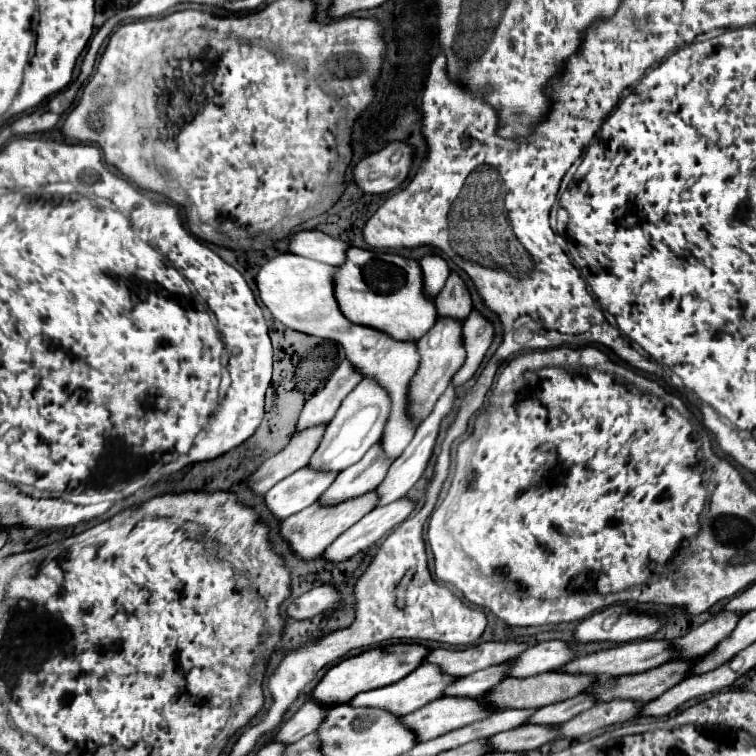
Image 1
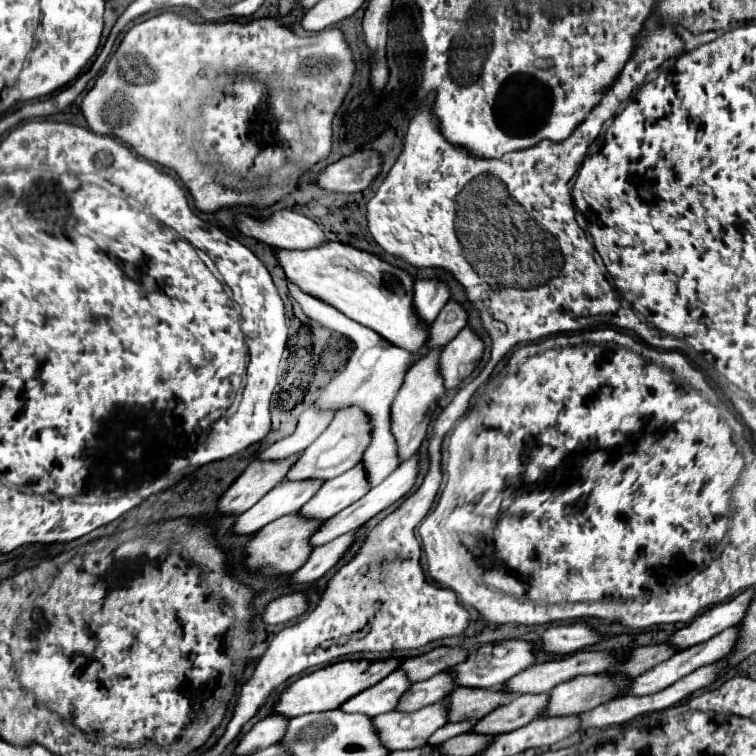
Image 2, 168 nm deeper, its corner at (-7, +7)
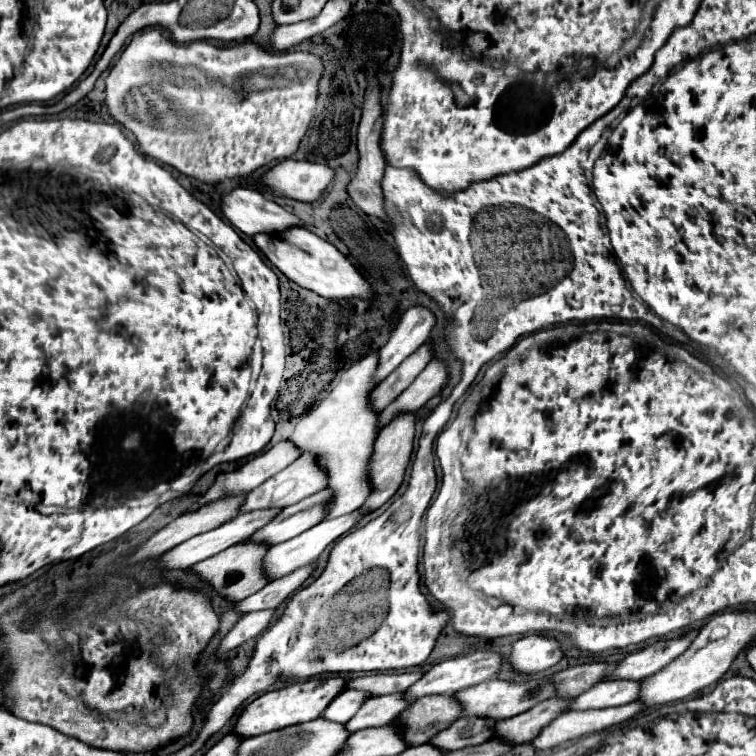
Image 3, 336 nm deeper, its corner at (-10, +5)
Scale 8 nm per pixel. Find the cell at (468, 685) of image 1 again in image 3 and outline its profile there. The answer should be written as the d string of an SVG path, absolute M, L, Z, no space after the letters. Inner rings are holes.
M395 693L395 695L385 695L385 697L373 697L367 699L367 703L363 705L361 711L357 711L353 715L353 719L347 721L347 729L351 733L367 729L367 727L383 727L389 721L393 721L403 707L409 707L411 703L403 699L403 693Z

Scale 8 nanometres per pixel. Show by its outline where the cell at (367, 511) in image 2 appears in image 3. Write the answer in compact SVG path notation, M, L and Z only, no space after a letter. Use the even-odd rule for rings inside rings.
M357 509L357 511L353 511L353 513L347 513L347 515L339 517L339 519L331 519L331 521L319 523L319 525L307 529L305 533L301 533L301 535L289 539L289 541L285 541L285 543L279 543L279 545L269 547L269 551L267 551L267 555L263 557L263 563L261 563L267 581L279 579L279 577L283 577L283 575L287 575L287 573L299 569L299 567L305 567L305 565L313 563L313 561L323 553L323 549L325 549L327 545L335 543L339 537L343 537L345 533L349 533L349 531L359 523L359 519L361 519L363 515L365 515L365 513L363 513L361 509Z

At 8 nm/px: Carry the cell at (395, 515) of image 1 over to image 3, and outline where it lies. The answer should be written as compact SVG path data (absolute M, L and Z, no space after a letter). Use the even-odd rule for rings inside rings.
M307 565L307 567L301 567L299 571L293 571L285 577L281 577L281 579L267 583L257 593L235 603L235 611L241 613L241 615L247 615L247 613L253 613L253 611L275 609L283 599L287 599L295 589L299 589L303 585L303 581L311 575L311 571L313 571L313 565Z

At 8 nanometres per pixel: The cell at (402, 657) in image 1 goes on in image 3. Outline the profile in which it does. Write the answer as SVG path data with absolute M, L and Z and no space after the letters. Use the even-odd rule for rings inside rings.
M319 677L319 679L309 679L309 681L301 681L301 683L293 683L287 685L283 689L275 689L269 691L261 697L257 697L255 701L251 701L243 713L239 715L233 733L239 735L241 739L249 739L255 735L263 735L269 731L277 731L295 723L305 723L311 719L317 719L327 705L333 701L333 697L337 697L343 691L343 683L345 679L341 677Z

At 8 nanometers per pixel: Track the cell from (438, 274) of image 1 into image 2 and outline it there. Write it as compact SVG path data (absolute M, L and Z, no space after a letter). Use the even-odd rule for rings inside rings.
M438 277L416 281L414 285L414 307L424 323L432 323L440 309L450 299L450 289Z

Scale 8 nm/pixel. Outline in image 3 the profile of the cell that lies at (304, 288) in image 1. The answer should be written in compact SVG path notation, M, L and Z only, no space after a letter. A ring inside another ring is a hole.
M371 351L367 357L353 363L343 373L339 385L299 419L295 431L289 437L291 445L299 449L301 455L313 455L325 467L325 489L329 489L333 497L329 503L329 513L323 521L359 509L371 493L371 487L367 487L367 461L371 457L371 447L375 443L375 431L379 423L379 413L371 411L369 403L369 393L375 387L371 385L375 367L377 351Z

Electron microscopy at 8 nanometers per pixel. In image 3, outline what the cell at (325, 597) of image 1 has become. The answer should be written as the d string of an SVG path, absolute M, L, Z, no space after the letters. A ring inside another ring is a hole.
M265 609L265 611L255 611L255 613L247 613L243 615L237 625L221 639L221 645L217 649L217 653L223 653L223 651L229 651L229 649L235 649L239 647L243 641L249 641L249 639L255 639L259 637L267 625L271 623L273 619L273 609Z

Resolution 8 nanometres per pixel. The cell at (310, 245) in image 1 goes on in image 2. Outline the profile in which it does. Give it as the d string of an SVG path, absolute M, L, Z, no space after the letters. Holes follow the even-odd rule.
M288 209L276 211L268 221L238 217L236 223L244 235L256 237L278 249L314 249L328 241L312 219Z

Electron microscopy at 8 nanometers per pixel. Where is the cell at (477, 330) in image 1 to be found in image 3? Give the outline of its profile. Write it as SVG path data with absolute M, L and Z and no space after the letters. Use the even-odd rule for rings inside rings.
M431 361L419 377L387 407L381 411L379 429L385 427L385 423L391 423L401 413L415 413L419 407L423 407L433 395L441 391L441 387L447 383L447 369L439 361Z

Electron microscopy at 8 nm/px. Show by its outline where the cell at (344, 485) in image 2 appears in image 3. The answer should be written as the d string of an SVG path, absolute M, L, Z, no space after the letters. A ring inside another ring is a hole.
M319 491L291 507L285 507L271 523L267 523L267 527L255 531L255 535L247 537L245 541L271 547L297 537L299 533L317 525L323 519L323 515L327 515L329 497L329 491Z

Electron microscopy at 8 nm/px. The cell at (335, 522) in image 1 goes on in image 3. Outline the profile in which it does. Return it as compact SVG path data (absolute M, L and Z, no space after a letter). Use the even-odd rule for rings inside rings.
M239 543L239 545L225 549L223 553L215 555L215 557L209 557L207 561L193 565L191 571L195 575L199 575L205 583L209 583L223 599L241 601L267 585L267 579L263 579L265 575L263 575L263 567L261 567L261 557L265 555L265 549L267 547L259 547L257 543Z

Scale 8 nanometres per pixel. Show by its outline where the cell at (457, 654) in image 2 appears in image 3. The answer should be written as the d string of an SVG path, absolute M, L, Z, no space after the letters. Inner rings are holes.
M403 671L403 673L375 673L375 675L363 675L347 679L345 689L357 689L365 691L373 697L389 695L389 693L401 693L407 687L411 687L423 673L421 671Z

